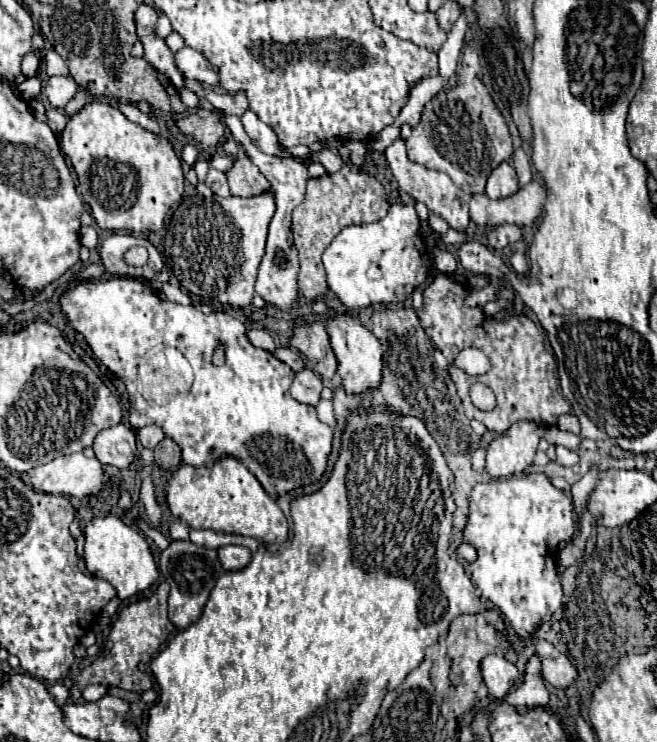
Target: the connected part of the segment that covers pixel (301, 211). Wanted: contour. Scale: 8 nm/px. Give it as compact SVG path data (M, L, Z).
M345 164L339 172L312 178L307 182L305 199L293 210L293 236L299 250L299 290L309 302L325 296L327 280L321 262L323 250L333 242L333 238L349 224L367 224L381 220L389 210L389 198L381 182L367 172Z

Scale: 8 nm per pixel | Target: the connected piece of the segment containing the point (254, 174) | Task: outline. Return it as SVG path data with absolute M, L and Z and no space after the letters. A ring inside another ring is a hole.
M247 156L235 160L235 166L227 172L227 180L231 194L241 198L259 196L261 192L271 188L271 184L265 180L261 170Z

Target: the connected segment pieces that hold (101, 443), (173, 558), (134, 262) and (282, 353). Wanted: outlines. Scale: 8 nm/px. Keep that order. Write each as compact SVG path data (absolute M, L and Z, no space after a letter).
M117 424L107 430L101 430L93 444L95 456L103 464L111 464L119 470L129 468L135 460L135 432L127 426Z
M171 542L167 550L161 552L159 570L163 578L169 582L169 620L179 628L187 628L199 620L199 614L203 612L203 606L209 598L211 588L215 586L217 578L223 574L221 562L217 558L215 550L207 550L203 546L195 546L193 542Z
M142 246L132 247L125 253L124 260L129 265L141 267L147 263L148 252Z
M277 348L273 354L275 354L275 358L279 358L281 362L289 364L295 372L301 372L301 370L305 368L305 362L303 362L301 354L299 354L295 348Z

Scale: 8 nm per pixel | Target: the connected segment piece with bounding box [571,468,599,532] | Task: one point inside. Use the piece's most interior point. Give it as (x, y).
(579, 491)

